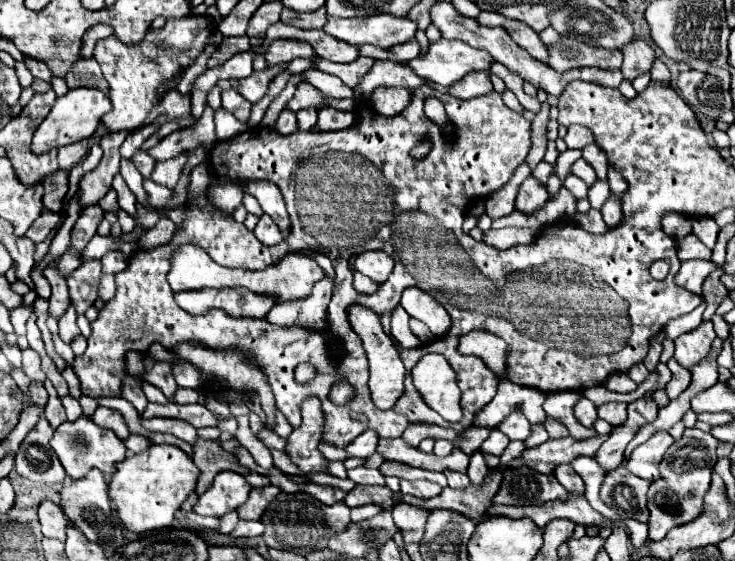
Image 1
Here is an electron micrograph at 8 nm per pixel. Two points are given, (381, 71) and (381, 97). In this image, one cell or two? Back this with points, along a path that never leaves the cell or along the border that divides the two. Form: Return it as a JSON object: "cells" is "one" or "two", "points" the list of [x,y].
{"cells":"two","points":[[368,103],[371,100],[371,93],[374,92],[374,89],[379,88],[380,86],[404,87],[412,89],[413,91]]}

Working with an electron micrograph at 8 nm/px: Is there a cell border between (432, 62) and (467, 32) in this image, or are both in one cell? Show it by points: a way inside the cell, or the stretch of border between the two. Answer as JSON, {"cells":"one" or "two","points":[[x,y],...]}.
{"cells":"two","points":[[442,38],[446,40],[461,40],[474,48],[484,49],[492,55],[495,62]]}

